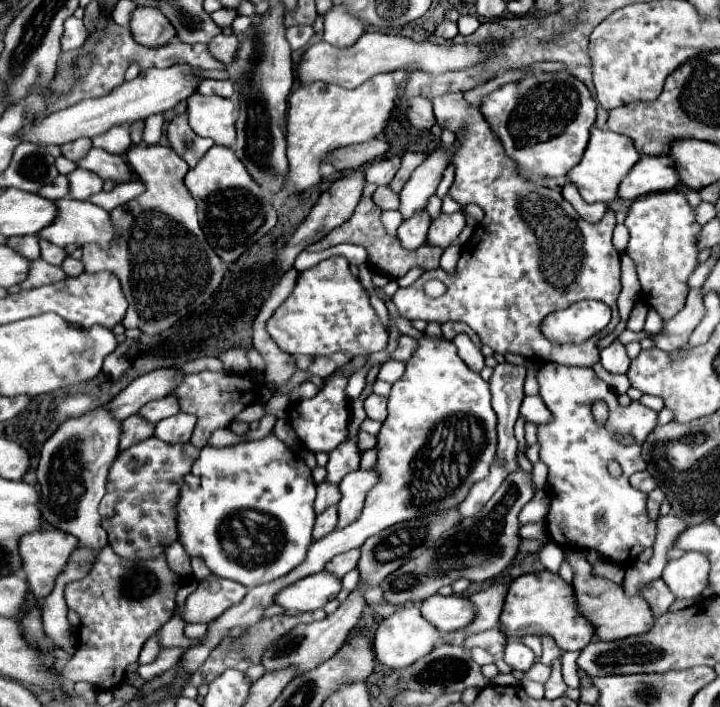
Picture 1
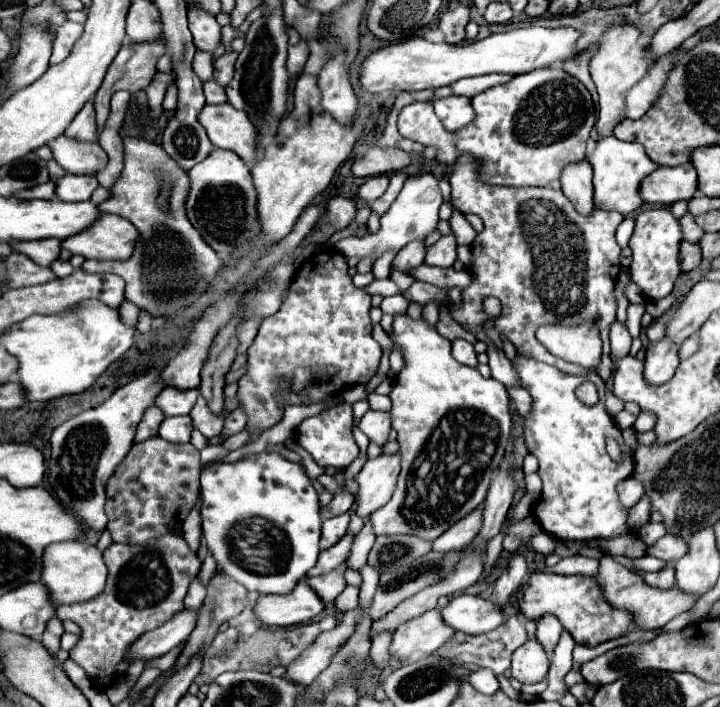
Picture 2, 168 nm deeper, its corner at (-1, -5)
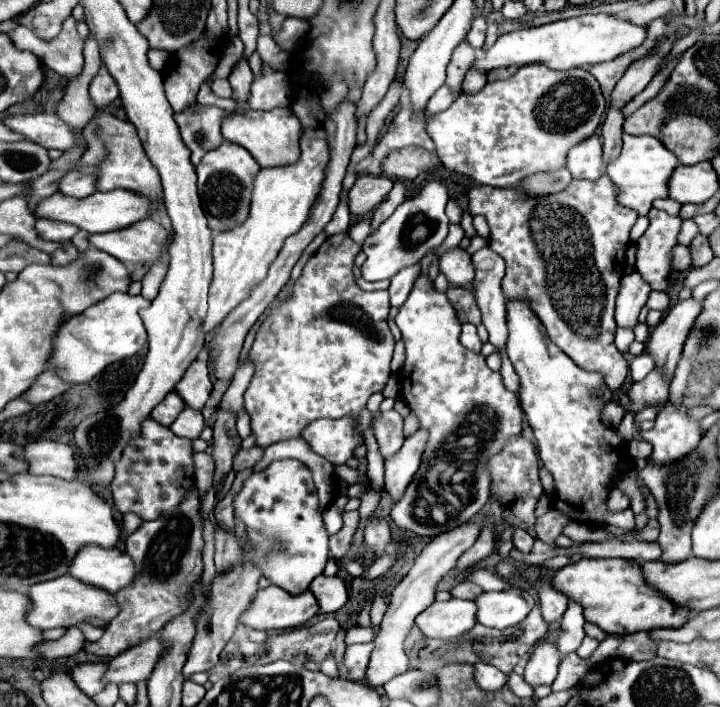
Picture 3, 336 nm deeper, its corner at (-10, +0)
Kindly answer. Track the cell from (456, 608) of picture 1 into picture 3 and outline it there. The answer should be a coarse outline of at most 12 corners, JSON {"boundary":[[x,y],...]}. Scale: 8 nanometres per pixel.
{"boundary":[[522,589],[488,591],[476,599],[478,623],[518,625],[534,607]]}

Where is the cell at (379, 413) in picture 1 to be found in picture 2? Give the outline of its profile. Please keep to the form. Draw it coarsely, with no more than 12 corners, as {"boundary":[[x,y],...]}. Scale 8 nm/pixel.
{"boundary":[[369,410],[361,422],[361,432],[381,448],[387,444],[389,412]]}

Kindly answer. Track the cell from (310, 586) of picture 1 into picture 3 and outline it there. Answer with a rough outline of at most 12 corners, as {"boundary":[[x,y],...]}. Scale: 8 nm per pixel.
{"boundary":[[258,589],[242,623],[252,629],[300,627],[320,605],[310,591]]}

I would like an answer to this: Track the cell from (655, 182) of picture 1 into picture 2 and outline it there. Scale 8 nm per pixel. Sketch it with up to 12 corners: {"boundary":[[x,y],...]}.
{"boundary":[[661,168],[643,182],[643,200],[669,206],[697,194],[697,172]]}

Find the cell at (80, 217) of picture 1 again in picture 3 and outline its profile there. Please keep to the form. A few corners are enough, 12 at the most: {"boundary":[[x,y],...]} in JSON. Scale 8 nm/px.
{"boundary":[[154,219],[88,243],[126,265],[160,259],[168,231]]}

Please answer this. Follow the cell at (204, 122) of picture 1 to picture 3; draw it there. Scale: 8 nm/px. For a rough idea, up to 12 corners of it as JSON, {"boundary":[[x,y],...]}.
{"boundary":[[290,107],[236,111],[224,139],[260,167],[294,163],[302,125]]}

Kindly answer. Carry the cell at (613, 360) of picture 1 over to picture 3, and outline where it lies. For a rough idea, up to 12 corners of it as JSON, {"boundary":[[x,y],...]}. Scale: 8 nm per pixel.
{"boundary":[[640,273],[624,275],[616,301],[618,327],[634,329],[650,295]]}

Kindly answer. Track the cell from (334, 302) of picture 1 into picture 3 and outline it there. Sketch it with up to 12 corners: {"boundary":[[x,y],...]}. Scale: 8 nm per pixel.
{"boundary":[[328,237],[258,327],[256,447],[358,417],[390,377],[388,291]]}

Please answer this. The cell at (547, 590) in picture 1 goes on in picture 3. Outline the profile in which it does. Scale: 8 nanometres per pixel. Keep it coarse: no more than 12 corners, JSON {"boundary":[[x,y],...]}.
{"boundary":[[584,557],[552,587],[612,635],[688,621],[636,561]]}

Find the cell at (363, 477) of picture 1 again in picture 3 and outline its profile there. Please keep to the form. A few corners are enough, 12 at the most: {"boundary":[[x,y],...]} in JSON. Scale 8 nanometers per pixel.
{"boundary":[[418,429],[396,455],[384,459],[384,491],[404,495],[420,465],[428,433]]}

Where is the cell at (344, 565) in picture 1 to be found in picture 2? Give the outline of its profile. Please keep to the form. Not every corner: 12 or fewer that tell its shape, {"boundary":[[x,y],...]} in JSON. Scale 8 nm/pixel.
{"boundary":[[341,570],[305,578],[323,604],[331,604],[347,586]]}

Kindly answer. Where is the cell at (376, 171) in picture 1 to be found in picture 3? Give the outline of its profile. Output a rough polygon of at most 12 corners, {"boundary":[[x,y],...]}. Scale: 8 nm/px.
{"boundary":[[360,175],[348,207],[362,217],[392,189],[384,175]]}

